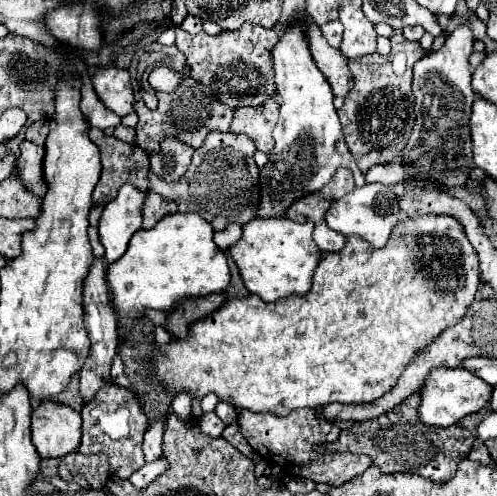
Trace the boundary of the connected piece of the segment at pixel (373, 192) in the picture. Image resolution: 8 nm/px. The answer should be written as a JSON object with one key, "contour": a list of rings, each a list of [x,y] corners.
{"contour":[[[365,183],[363,187],[355,187],[343,199],[331,203],[325,219],[327,225],[339,231],[341,235],[345,237],[357,235],[365,239],[373,249],[379,249],[387,243],[391,231],[399,223],[399,199],[397,195],[389,195],[389,189],[381,183]]]}

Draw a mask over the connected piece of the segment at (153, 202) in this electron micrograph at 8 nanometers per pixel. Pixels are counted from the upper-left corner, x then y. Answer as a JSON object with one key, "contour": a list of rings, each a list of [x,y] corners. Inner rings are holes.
{"contour":[[[149,193],[143,207],[143,229],[151,229],[159,219],[171,213],[177,213],[177,205],[173,201],[167,201],[157,193]]]}

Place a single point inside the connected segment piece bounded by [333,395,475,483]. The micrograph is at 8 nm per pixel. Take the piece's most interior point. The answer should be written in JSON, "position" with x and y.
{"position":[396,441]}

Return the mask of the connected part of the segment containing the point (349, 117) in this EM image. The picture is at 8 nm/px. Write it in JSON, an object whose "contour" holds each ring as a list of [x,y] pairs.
{"contour":[[[395,29],[389,39],[391,39],[391,53],[387,57],[371,53],[349,61],[349,71],[353,75],[353,89],[347,93],[345,105],[339,109],[339,119],[343,125],[343,135],[349,145],[349,151],[355,157],[361,171],[367,171],[377,163],[385,163],[395,155],[401,155],[401,149],[407,143],[413,127],[411,115],[413,63],[429,53],[429,49],[423,49],[417,41],[409,43],[407,39],[403,39],[401,29]]]}

